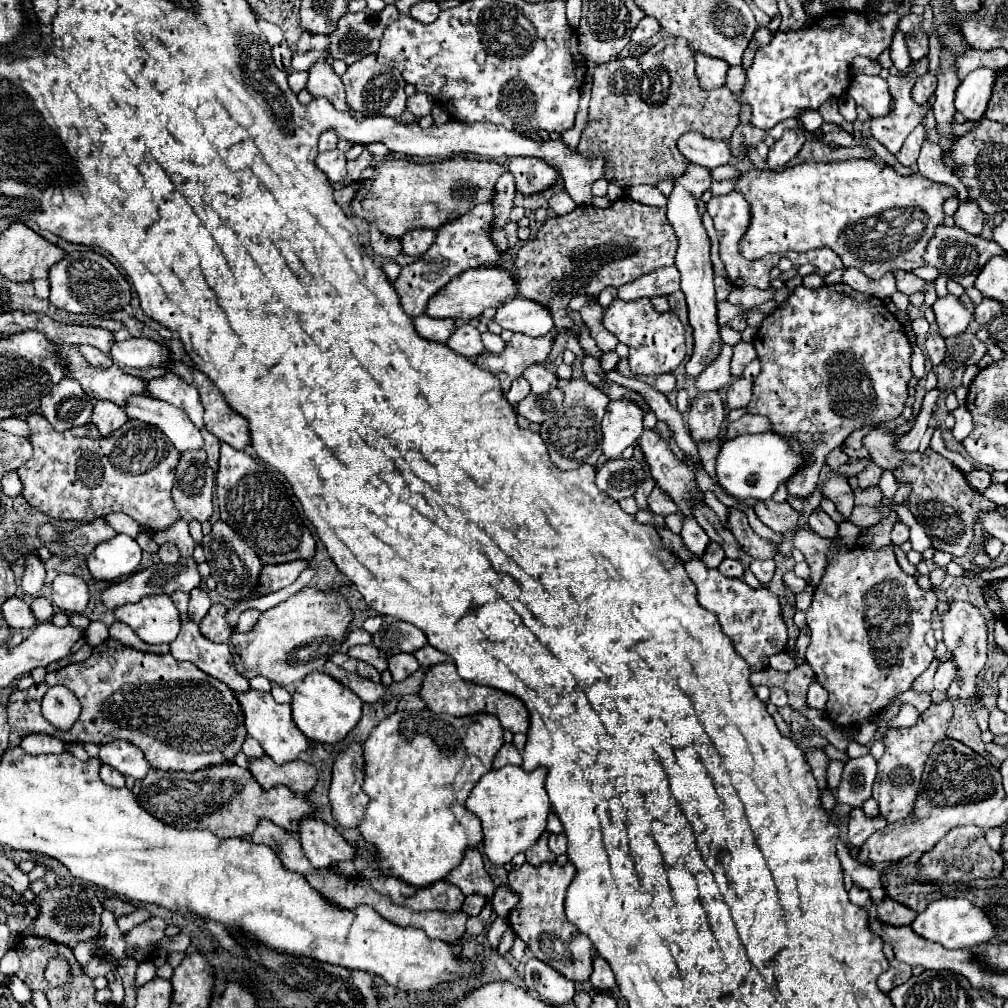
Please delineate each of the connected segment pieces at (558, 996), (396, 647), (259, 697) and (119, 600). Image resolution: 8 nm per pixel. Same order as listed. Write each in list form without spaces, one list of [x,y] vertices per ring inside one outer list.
[[[530,958],[524,968],[524,984],[528,990],[536,992],[542,1000],[548,1000],[554,1006],[572,1002],[576,986],[572,980],[566,980],[548,964],[538,958]]]
[[[384,620],[382,628],[372,636],[372,644],[376,644],[386,656],[392,656],[400,652],[416,652],[426,644],[426,636],[420,628],[408,622]]]
[[[250,690],[250,692],[236,692],[238,702],[242,704],[244,710],[244,724],[248,730],[248,736],[256,738],[264,752],[276,762],[276,764],[286,764],[294,762],[300,758],[300,754],[312,750],[312,742],[298,730],[296,722],[292,720],[292,708],[290,704],[278,704],[272,694],[260,692],[260,690]]]
[[[180,556],[180,560],[176,564],[152,564],[148,568],[142,568],[138,572],[134,572],[132,576],[116,582],[116,584],[110,584],[104,592],[102,592],[102,602],[106,608],[116,608],[116,606],[122,606],[122,604],[128,604],[128,602],[138,602],[142,600],[144,596],[156,596],[156,594],[172,594],[176,590],[182,590],[182,592],[190,592],[192,588],[198,588],[202,582],[200,578],[200,572],[198,572],[198,562],[192,558],[192,556]]]

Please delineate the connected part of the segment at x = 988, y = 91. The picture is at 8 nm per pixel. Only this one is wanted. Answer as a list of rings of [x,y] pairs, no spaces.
[[[976,68],[970,72],[964,82],[956,90],[956,110],[966,120],[980,120],[986,112],[988,100],[992,96],[992,88],[998,72],[990,68]]]

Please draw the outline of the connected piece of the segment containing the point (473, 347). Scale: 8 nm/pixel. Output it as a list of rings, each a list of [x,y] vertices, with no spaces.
[[[464,324],[456,328],[456,332],[446,340],[446,346],[456,354],[466,356],[468,360],[476,360],[476,356],[484,352],[480,332],[472,324]]]

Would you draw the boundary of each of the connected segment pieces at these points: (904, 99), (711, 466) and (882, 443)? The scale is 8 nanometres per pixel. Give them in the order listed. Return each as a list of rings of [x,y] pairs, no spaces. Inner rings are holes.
[[[923,57],[914,65],[914,71],[907,75],[896,74],[896,76],[888,76],[888,88],[892,92],[894,98],[894,112],[890,112],[884,118],[874,118],[872,120],[872,138],[878,140],[882,146],[886,146],[892,154],[896,154],[906,136],[922,122],[928,104],[918,106],[914,104],[914,100],[910,98],[910,86],[914,85],[915,79],[919,77],[919,73],[926,73],[926,65],[929,65],[928,57]]]
[[[718,438],[698,442],[700,462],[702,462],[704,470],[710,474],[710,478],[712,478],[714,482],[718,482],[718,480],[716,480],[716,456],[718,456],[718,450],[720,450],[720,440],[718,440]]]
[[[886,426],[872,428],[864,438],[864,446],[872,456],[872,462],[880,468],[892,470],[898,482],[912,482],[912,494],[908,498],[910,512],[914,518],[926,528],[926,534],[932,540],[932,546],[942,552],[950,552],[952,556],[964,556],[974,536],[974,520],[980,510],[992,510],[996,504],[988,500],[984,494],[974,490],[964,474],[942,454],[926,448],[926,452],[902,452],[896,448],[896,442],[902,436],[892,432]]]

